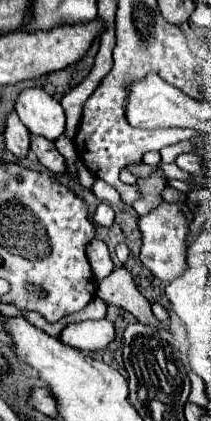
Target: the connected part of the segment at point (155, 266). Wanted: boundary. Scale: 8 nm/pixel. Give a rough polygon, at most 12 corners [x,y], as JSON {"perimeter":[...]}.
{"perimeter":[[163,203],[139,219],[141,261],[165,283],[187,269],[193,213]]}

